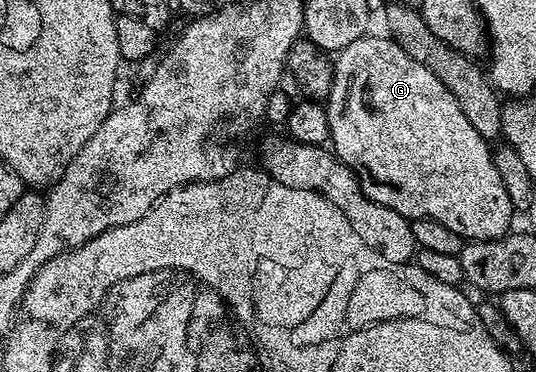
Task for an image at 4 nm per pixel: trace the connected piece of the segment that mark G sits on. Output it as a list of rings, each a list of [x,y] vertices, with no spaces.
[[[370,36],[357,37],[352,43],[337,50],[335,57],[338,58],[333,58],[332,61],[331,89],[324,104],[330,128],[329,144],[332,146],[334,156],[350,166],[352,172],[358,177],[362,193],[368,195],[368,199],[396,211],[404,218],[436,219],[436,223],[444,223],[444,227],[456,231],[456,235],[460,235],[466,241],[491,241],[497,237],[505,237],[507,233],[511,232],[510,220],[516,211],[508,199],[508,191],[504,191],[504,183],[500,183],[500,171],[496,171],[491,146],[478,134],[476,127],[472,127],[472,123],[468,123],[468,119],[465,117],[464,111],[460,111],[460,103],[456,103],[452,91],[448,91],[448,87],[444,87],[444,83],[440,83],[440,79],[436,79],[436,75],[432,75],[432,71],[428,71],[428,67],[416,63],[416,59],[412,59],[412,55],[408,55],[408,51],[404,51],[389,36]]]

